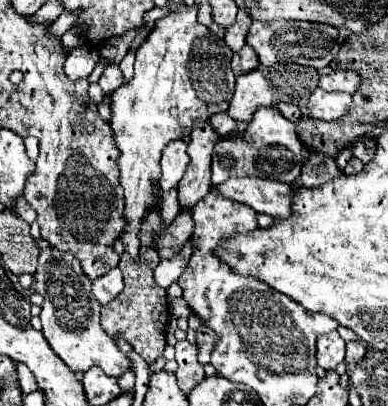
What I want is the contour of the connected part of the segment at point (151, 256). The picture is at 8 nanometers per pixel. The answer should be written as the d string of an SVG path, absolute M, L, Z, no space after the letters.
M159 206L149 210L149 216L143 218L143 224L139 228L139 240L141 240L141 248L139 248L139 258L137 260L121 260L119 268L125 276L125 288L123 292L111 300L109 304L101 306L101 326L109 336L121 334L127 338L127 342L133 346L133 350L137 354L141 354L145 358L147 364L153 364L165 348L165 328L167 322L171 320L169 314L169 302L167 302L167 290L159 288L155 284L153 278L153 266L159 264L159 254L153 248L153 236L157 234L157 230L161 228L161 214L159 214Z

